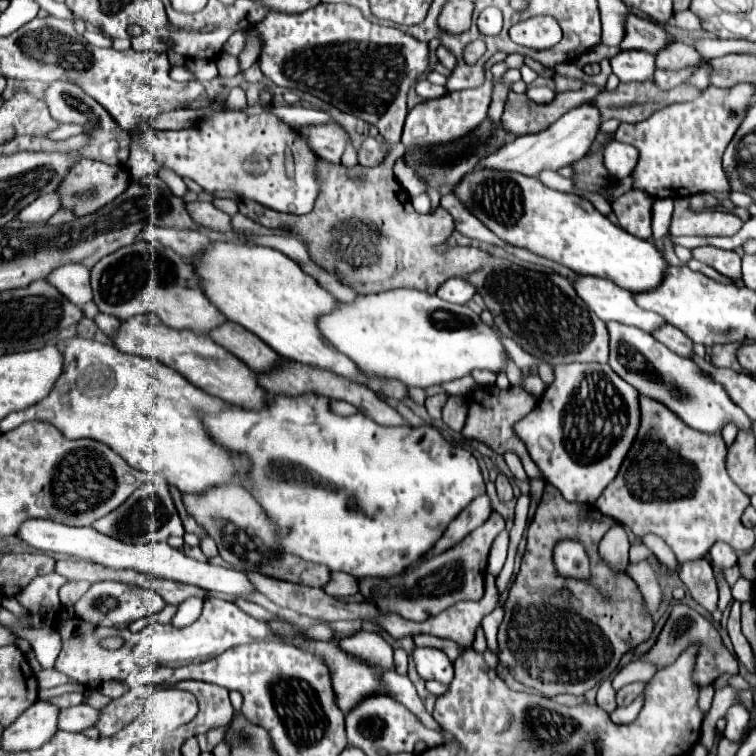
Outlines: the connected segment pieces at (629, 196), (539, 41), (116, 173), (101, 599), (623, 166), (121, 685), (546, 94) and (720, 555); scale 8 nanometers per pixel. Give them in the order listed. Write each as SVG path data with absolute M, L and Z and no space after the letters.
M629 190L619 196L611 206L623 230L637 238L648 240L652 236L652 212L655 198L643 190Z
M533 16L511 26L509 36L515 44L543 50L555 46L561 40L561 28L551 16Z
M81 160L77 162L77 166L69 172L69 178L65 178L65 182L61 182L59 186L59 194L63 200L63 208L71 208L77 216L85 216L91 214L93 210L99 210L101 206L105 206L107 202L111 202L113 198L117 198L119 194L125 192L125 188L129 186L129 170L125 166L105 166L103 162L93 162L93 160Z
M97 582L93 584L73 606L75 608L75 616L81 620L87 620L91 624L101 624L101 626L115 626L115 628L125 628L129 626L133 620L141 618L141 602L147 610L147 614L157 614L165 608L165 600L145 588L139 586L129 586L129 584L121 584L121 582Z
M611 140L603 148L605 168L615 178L627 178L633 172L633 168L637 166L637 160L639 160L639 150L633 148L631 144L623 144L623 142Z
M105 682L105 686L99 688L99 692L109 698L117 698L117 696L125 694L127 690L129 690L129 686L125 682Z
M531 86L527 90L527 96L533 100L533 102L539 102L539 104L545 104L545 102L551 102L555 98L555 92L549 88L549 86Z
M717 542L717 546L711 548L711 558L719 568L731 568L737 564L737 552L725 542Z

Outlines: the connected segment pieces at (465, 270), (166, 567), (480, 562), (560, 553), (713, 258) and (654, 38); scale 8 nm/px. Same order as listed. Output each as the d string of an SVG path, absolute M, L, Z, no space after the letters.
M401 142L391 144L383 162L373 168L361 164L349 168L341 162L333 164L319 158L317 176L321 190L315 208L303 216L281 214L253 200L237 198L235 194L233 198L239 202L239 212L257 224L279 230L287 228L301 236L311 260L359 294L389 288L415 288L435 294L445 280L457 276L471 282L481 294L487 310L493 314L495 328L537 360L551 366L569 362L605 364L609 358L609 332L605 330L605 322L577 298L567 278L553 270L537 272L521 268L511 260L495 258L479 248L455 246L441 254L435 250L447 244L447 238L455 230L454 220L443 208L437 208L431 216L415 212L409 194L393 174L395 158L403 152L405 146Z
M29 518L29 520L21 522L15 536L19 540L23 540L25 544L29 544L37 550L43 550L43 552L67 554L67 556L91 560L91 562L97 562L103 566L111 566L111 568L133 568L133 570L161 576L161 578L177 580L183 584L193 584L193 586L199 586L203 590L215 590L215 592L221 592L225 596L239 596L239 594L255 592L253 584L249 582L249 578L243 572L215 566L211 562L191 560L181 550L171 548L167 542L155 542L149 546L129 546L129 544L117 542L115 538L109 538L105 534L97 534L97 530L93 530L93 528L73 528L73 526L57 524L53 520L43 520L43 518Z
M493 510L489 518L477 530L473 530L463 542L459 542L451 550L423 564L413 566L411 570L405 570L405 574L399 574L387 580L385 578L363 578L359 580L359 592L363 594L367 602L375 602L377 608L393 610L413 622L423 622L425 618L435 616L461 600L479 600L483 596L489 550L491 550L495 536L503 528L505 528L503 516Z
M559 542L554 548L553 560L561 576L589 578L589 558L579 542Z
M694 248L691 250L693 258L715 268L727 278L741 278L741 256L733 250L719 250L719 248Z
M627 14L625 20L625 36L621 40L621 50L645 50L645 52L657 52L665 48L671 42L671 34L667 34L661 26L639 18L635 14Z

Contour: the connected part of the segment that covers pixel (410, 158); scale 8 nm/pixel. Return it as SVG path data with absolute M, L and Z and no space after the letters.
M485 118L475 130L471 130L469 134L453 140L453 142L447 142L447 144L435 144L435 146L427 146L427 148L419 148L419 146L409 146L409 150L401 156L403 162L415 170L415 174L419 178L423 178L427 182L427 194L431 198L431 202L435 206L439 206L439 188L445 186L445 184L453 184L457 180L463 178L463 174L467 174L469 170L473 170L485 156L497 152L505 142L513 140L513 136L503 128L501 120L491 120L491 118Z

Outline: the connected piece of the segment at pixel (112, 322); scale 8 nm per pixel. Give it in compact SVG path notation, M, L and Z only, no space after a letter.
M97 314L97 316L93 318L93 322L95 322L97 328L103 330L105 334L115 332L117 326L119 326L119 318L115 318L115 316L107 316L107 314Z

